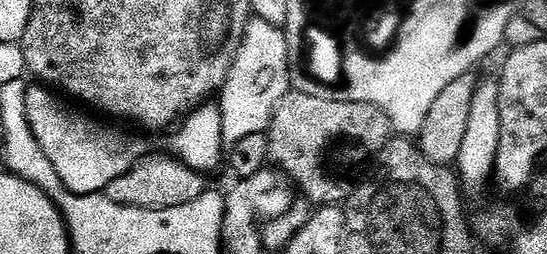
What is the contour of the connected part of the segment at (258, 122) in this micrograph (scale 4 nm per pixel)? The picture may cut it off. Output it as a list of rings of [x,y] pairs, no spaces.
[[[253,18],[245,26],[243,41],[237,50],[237,58],[229,70],[229,78],[217,103],[223,111],[221,130],[223,143],[230,146],[241,142],[248,134],[266,132],[271,126],[271,115],[289,90],[287,74],[287,44],[284,29],[278,24]]]

